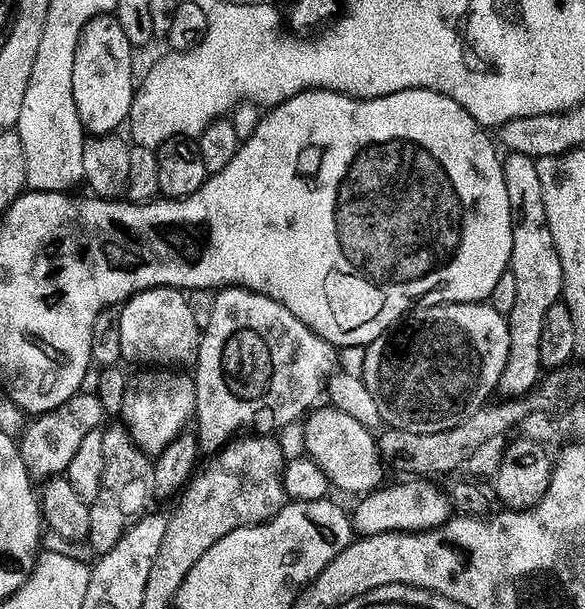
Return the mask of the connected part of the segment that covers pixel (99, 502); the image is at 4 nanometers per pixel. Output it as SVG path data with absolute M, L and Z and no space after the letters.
M114 425L104 432L104 455L106 470L99 497L90 505L90 536L88 545L95 549L98 555L111 553L124 539L124 535L136 522L147 516L150 500L156 494L154 484L155 462L150 461L151 454L136 440L135 434L129 428Z

